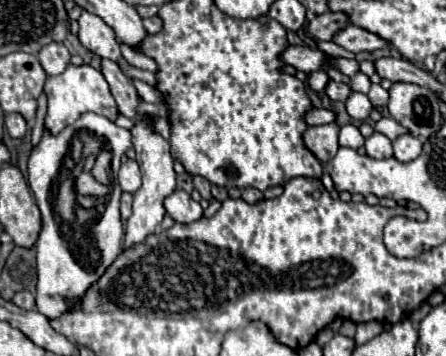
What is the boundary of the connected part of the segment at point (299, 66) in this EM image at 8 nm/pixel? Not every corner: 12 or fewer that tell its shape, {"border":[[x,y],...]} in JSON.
{"border":[[288,46],[280,60],[302,72],[324,68],[324,52]]}

